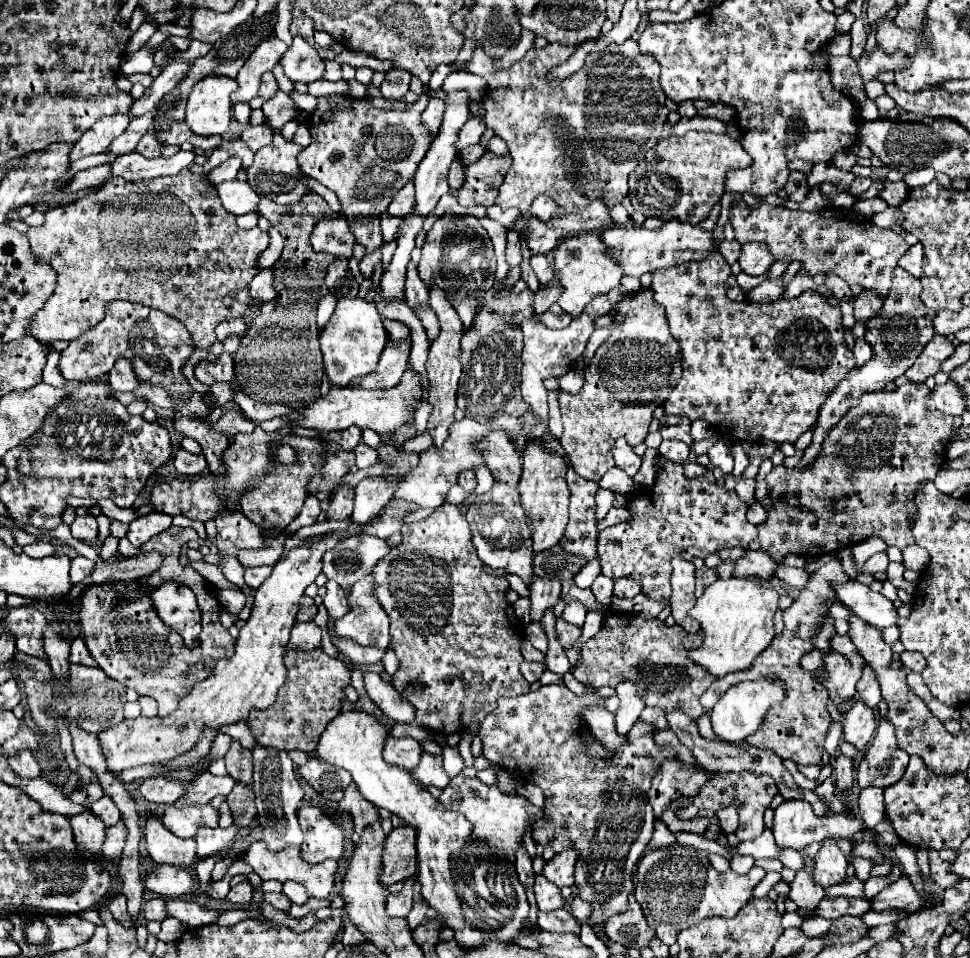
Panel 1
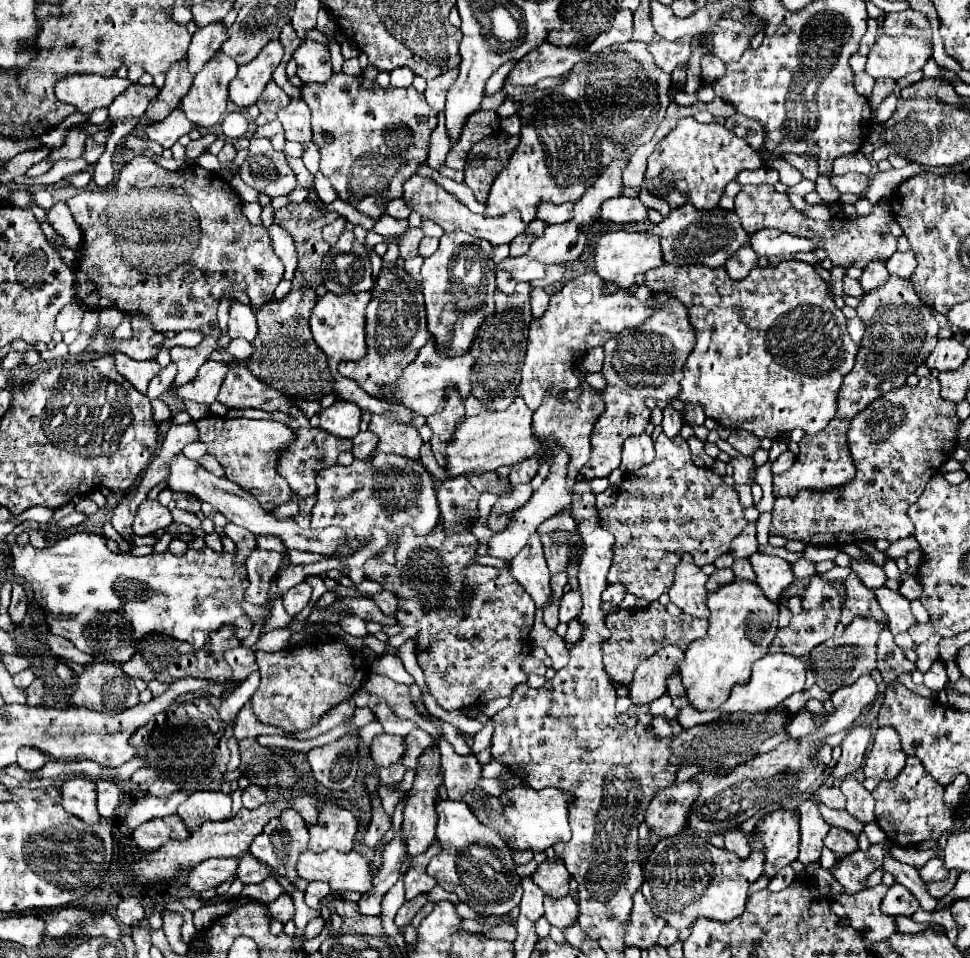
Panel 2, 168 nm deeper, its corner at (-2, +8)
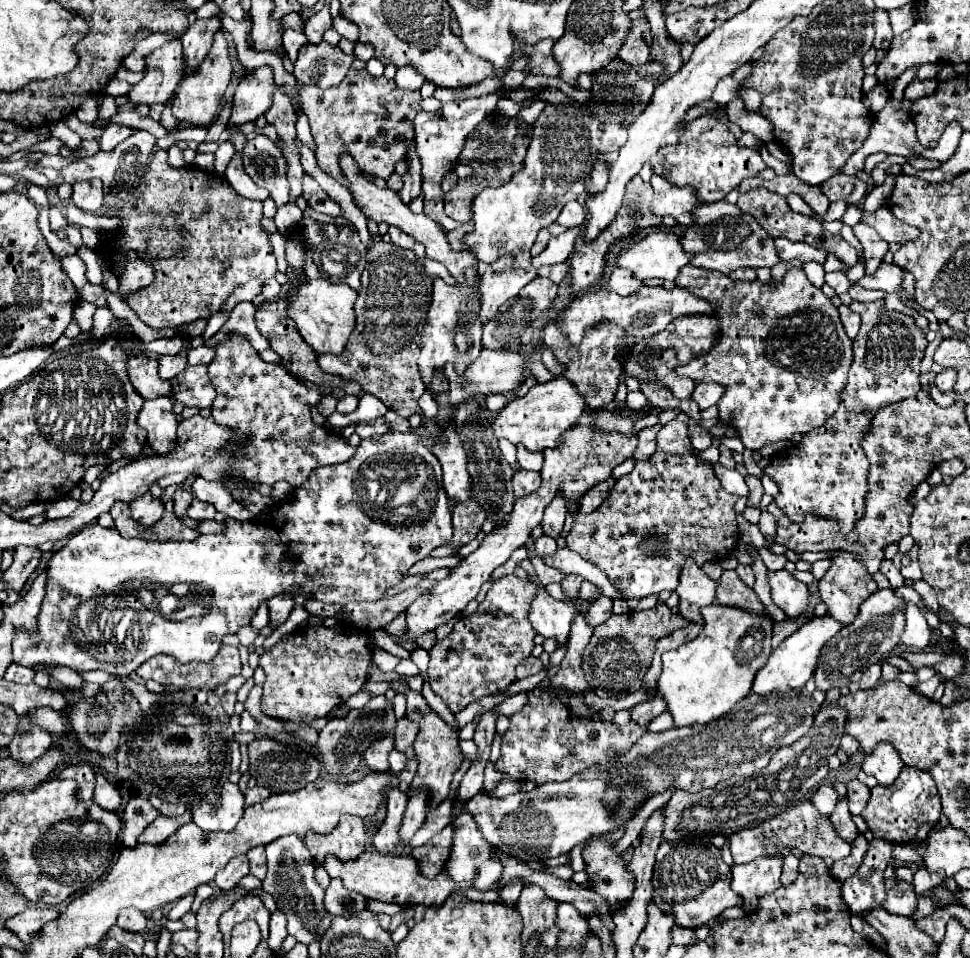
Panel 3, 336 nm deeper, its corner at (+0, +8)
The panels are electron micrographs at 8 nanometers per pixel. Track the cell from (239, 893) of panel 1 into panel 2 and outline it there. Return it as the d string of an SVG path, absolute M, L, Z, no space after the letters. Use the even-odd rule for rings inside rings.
M250 852L240 856L240 868L238 868L238 878L244 884L258 884L270 876L270 868L262 864L258 858L254 858Z

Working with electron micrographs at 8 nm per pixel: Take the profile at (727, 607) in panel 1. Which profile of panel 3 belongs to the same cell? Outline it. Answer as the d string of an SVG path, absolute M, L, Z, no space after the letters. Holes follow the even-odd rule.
M718 602L704 606L704 626L692 642L662 654L662 674L658 678L658 694L668 702L668 712L674 716L674 726L708 724L724 716L738 700L748 696L754 674L772 652L772 622L744 614Z

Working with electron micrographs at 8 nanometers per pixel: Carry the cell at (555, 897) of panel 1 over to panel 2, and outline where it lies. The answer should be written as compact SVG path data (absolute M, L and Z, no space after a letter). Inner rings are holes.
M572 896L562 898L562 900L546 898L544 910L546 910L546 914L544 914L546 920L560 930L566 930L568 926L572 926L578 920L578 904L574 902Z

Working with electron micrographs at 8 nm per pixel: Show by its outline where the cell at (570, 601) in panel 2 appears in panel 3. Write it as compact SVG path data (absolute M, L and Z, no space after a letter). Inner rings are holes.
M568 574L568 578L562 582L564 596L566 596L568 600L576 600L576 598L578 598L578 592L580 592L580 584L582 584L582 576Z

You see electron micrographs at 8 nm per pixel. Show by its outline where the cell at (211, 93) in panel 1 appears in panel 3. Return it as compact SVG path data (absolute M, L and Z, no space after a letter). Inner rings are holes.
M218 32L214 36L214 46L210 48L206 60L200 64L198 72L180 82L176 96L172 100L172 114L180 122L188 122L190 126L210 126L218 116L222 96L230 84L230 76L232 76L232 62L228 54L228 42L224 38L224 32Z

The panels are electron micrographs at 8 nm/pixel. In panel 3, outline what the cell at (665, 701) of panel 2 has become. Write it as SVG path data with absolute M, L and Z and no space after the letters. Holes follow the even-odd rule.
M656 696L648 702L642 702L638 706L632 708L632 720L636 720L638 724L650 724L656 716L660 716L662 712L666 712L668 706L664 706L664 698Z

